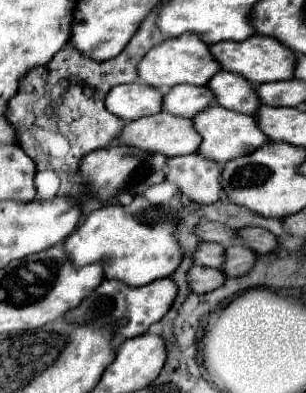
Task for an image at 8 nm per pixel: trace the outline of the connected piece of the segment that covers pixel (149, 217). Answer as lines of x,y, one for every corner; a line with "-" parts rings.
144,195
134,197
130,205
106,205
92,211
84,223
64,241
72,263
82,267
106,259
106,279
120,279
130,287
148,285
154,279
170,277
182,263
182,247
176,237
178,207
152,205

